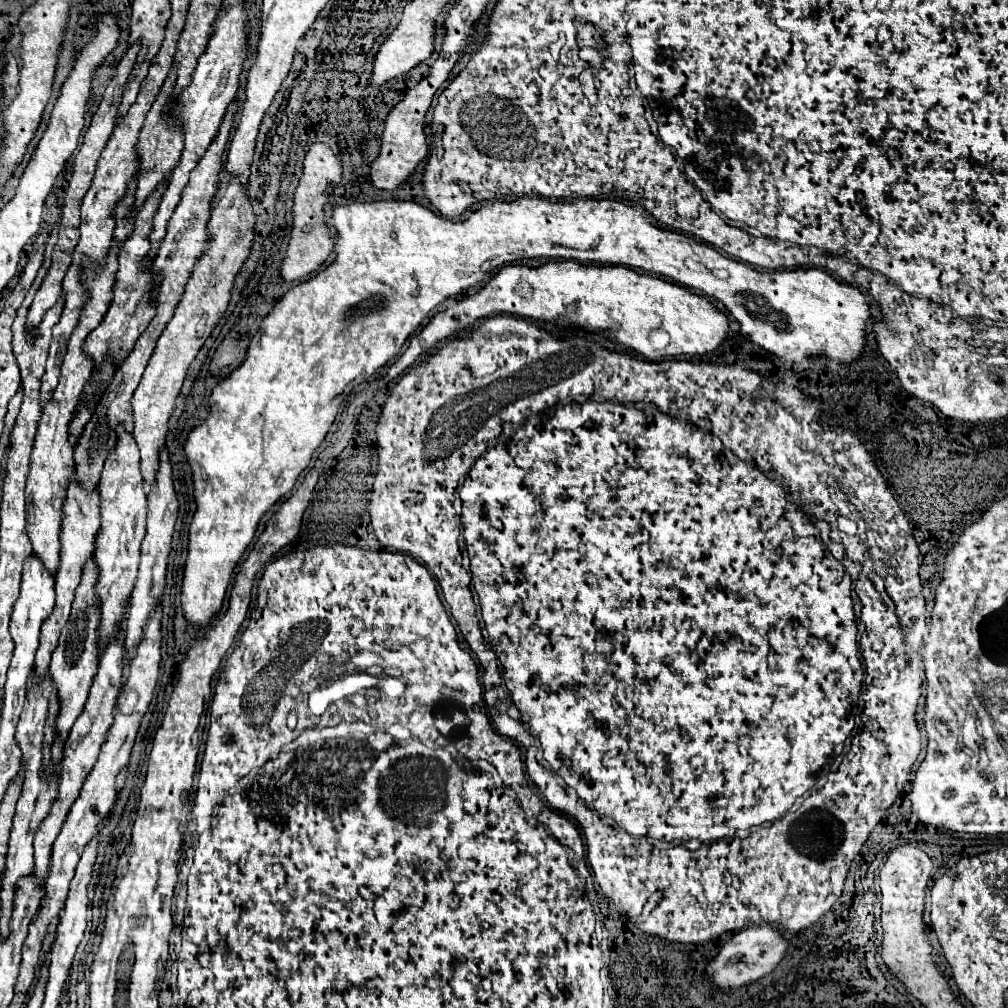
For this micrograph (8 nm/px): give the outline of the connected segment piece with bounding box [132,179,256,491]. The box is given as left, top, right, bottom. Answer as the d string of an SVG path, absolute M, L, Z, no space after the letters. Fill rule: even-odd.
M232 179L208 221L206 249L196 259L184 295L176 305L174 317L160 335L158 345L144 371L144 377L132 395L132 417L134 417L132 435L140 449L140 471L148 491L154 487L156 471L160 467L160 451L164 447L164 435L168 431L168 417L174 409L184 375L188 371L188 365L196 357L198 349L212 333L220 315L226 311L234 277L250 253L250 245L254 239L254 223L256 217L246 199L246 187L242 187L238 179Z

